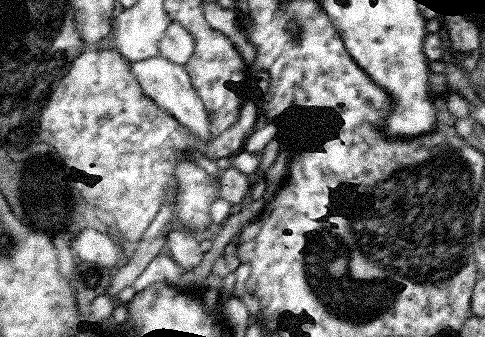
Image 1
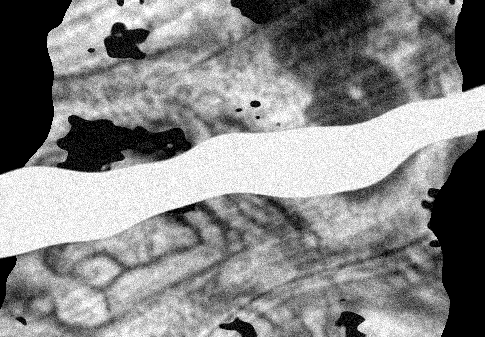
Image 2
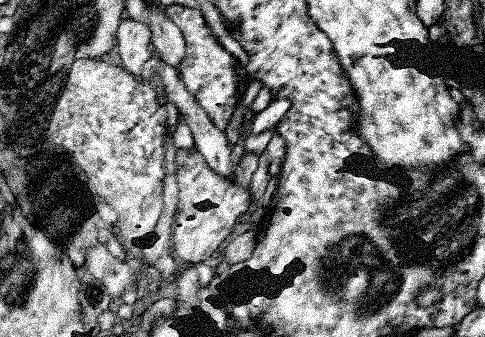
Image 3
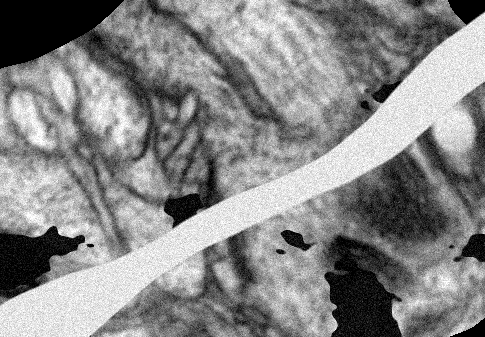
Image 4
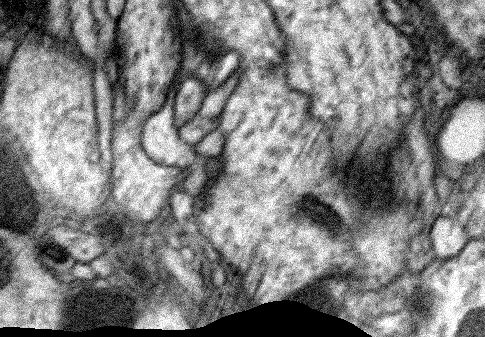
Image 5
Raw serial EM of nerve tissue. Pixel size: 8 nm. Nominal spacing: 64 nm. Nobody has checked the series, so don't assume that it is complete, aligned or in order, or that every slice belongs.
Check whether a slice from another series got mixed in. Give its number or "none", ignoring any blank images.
none

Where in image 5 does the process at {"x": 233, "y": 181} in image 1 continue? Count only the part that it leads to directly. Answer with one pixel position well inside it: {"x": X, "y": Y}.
{"x": 194, "y": 132}

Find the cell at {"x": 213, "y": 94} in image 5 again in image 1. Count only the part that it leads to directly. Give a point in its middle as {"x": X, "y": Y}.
{"x": 248, "y": 164}

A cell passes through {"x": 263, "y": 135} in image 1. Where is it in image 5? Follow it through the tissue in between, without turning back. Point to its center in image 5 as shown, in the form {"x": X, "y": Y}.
{"x": 229, "y": 65}

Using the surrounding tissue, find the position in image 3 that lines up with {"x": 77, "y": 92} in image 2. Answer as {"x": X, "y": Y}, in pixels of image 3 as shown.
{"x": 285, "y": 7}

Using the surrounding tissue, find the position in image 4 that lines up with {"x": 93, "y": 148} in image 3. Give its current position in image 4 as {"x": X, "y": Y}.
{"x": 28, "y": 220}

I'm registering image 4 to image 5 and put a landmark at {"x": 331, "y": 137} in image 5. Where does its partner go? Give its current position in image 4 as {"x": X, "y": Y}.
{"x": 314, "y": 152}

